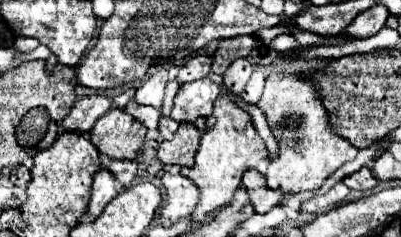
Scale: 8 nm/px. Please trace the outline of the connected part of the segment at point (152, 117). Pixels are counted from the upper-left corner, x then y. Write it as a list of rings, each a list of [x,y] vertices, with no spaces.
[[[133,100],[127,104],[125,112],[129,112],[135,120],[139,120],[143,126],[155,130],[159,126],[159,120],[161,120],[161,110],[153,108],[153,106],[137,106]]]

